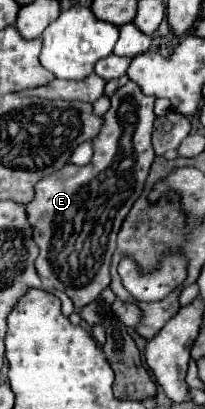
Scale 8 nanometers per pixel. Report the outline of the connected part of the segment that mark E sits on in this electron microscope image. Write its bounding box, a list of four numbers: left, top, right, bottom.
[26,82,154,310]

